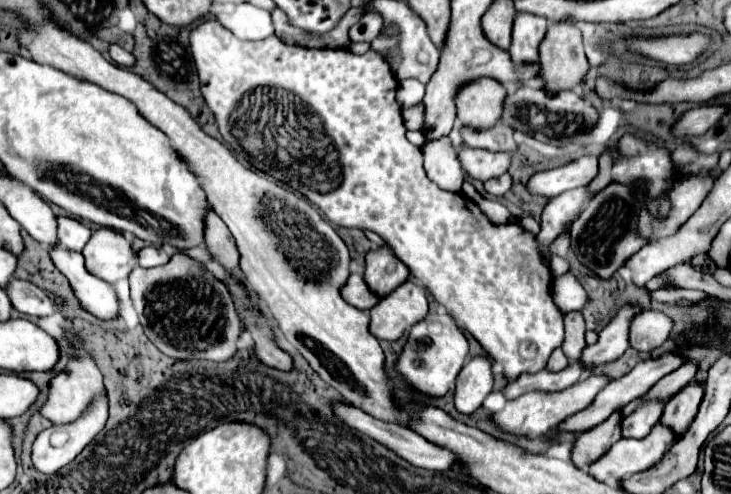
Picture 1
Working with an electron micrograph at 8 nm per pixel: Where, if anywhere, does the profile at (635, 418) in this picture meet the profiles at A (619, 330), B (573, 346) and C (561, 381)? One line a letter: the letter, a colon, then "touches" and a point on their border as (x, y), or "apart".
A: apart
B: apart
C: apart

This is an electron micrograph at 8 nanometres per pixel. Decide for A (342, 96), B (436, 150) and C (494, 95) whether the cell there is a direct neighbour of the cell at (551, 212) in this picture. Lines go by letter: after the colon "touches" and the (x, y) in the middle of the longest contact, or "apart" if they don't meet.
A: touches (540, 252)
B: apart
C: apart

